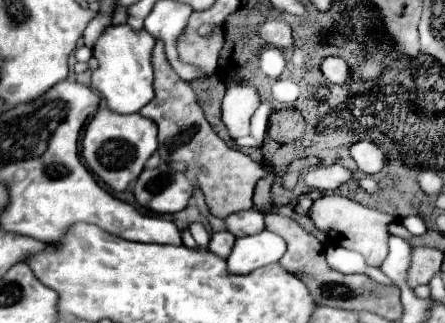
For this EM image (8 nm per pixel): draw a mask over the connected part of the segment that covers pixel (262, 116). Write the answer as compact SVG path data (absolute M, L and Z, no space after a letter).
M263 103L263 105L255 111L255 115L253 115L253 119L251 119L251 135L253 135L255 139L259 139L259 141L265 139L267 123L269 123L269 115L271 115L271 113L273 113L273 105L271 105L271 103Z

